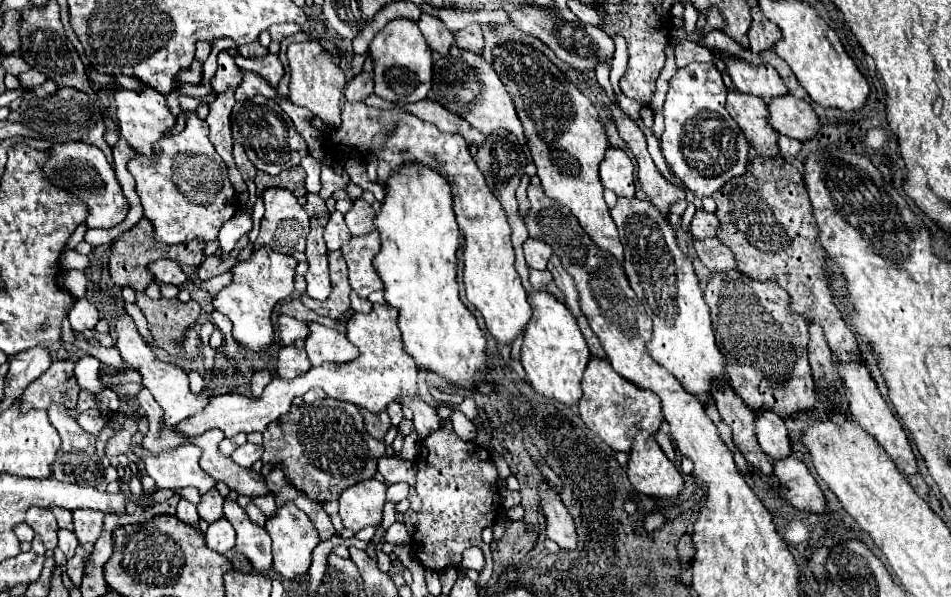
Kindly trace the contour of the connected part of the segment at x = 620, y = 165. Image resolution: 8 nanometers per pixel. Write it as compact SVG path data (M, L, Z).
M609 146L599 166L599 176L605 188L611 188L617 196L635 196L633 186L633 162L623 148Z

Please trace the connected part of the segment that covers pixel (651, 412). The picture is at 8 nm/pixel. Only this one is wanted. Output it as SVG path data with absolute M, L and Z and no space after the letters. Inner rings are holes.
M591 356L583 382L581 382L583 398L579 400L579 414L583 422L613 450L629 452L633 438L639 430L647 430L649 434L655 434L663 422L661 418L661 402L657 394L649 390L639 390L633 382L625 380L621 374L617 374L607 358Z

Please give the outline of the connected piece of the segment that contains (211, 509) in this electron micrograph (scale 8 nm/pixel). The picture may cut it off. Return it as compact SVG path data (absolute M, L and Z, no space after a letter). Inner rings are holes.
M213 488L209 490L207 494L201 496L201 502L197 504L197 510L199 510L199 516L201 520L205 522L215 522L223 516L223 496Z

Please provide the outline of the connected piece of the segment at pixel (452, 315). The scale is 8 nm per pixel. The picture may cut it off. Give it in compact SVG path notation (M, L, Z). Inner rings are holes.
M409 164L405 166L405 170L399 170L397 174L393 174L393 178L389 178L389 186L385 188L387 196L385 196L385 202L383 202L383 208L381 212L375 216L375 228L379 230L381 234L381 250L379 254L373 258L373 266L375 270L381 274L381 280L385 284L385 300L387 304L395 306L399 310L399 328L401 328L401 334L403 334L403 348L405 352L415 360L415 364L419 368L425 368L441 378L447 378L453 386L459 386L459 388L473 388L473 380L481 374L481 372L487 372L487 352L485 352L485 334L483 330L479 328L477 324L477 318L471 314L471 310L461 302L459 298L459 286L457 286L457 248L459 248L459 228L457 228L457 222L455 222L455 214L453 214L453 208L451 208L451 188L449 184L445 182L445 178L441 178L437 172L429 170L429 168L423 168L423 166L417 166L417 164Z

